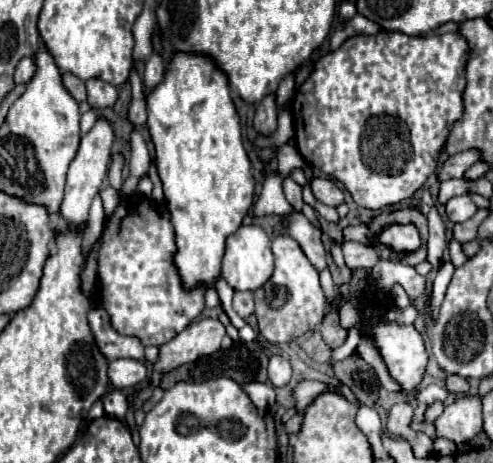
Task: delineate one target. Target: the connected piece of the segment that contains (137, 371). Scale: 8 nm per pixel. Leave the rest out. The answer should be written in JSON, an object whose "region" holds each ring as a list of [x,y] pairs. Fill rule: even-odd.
{"region":[[[138,360],[108,362],[108,380],[118,390],[130,390],[146,380],[146,366]]]}

